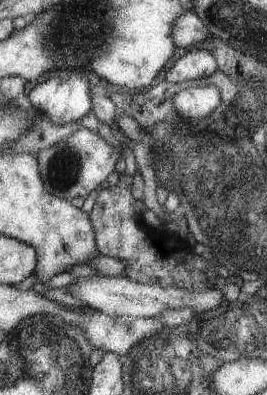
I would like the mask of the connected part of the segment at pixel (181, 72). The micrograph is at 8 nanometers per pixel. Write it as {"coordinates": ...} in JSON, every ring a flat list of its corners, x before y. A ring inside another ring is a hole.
{"coordinates":[[192,50,182,57,178,57,176,64,168,70,166,80,168,83,193,82,210,76,216,72,216,60,206,50]]}

